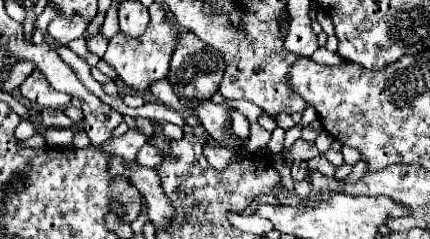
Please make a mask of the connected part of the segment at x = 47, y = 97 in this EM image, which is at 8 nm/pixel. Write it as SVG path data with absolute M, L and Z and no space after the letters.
M39 70L31 72L25 82L19 86L19 92L29 100L35 102L43 108L63 108L65 104L71 102L71 96L65 92L57 92L49 86L49 82L45 82L43 74Z

